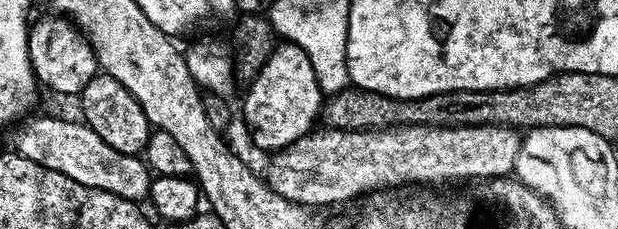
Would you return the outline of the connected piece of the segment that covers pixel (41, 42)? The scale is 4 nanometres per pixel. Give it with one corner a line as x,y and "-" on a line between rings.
67,16
40,18
31,23
28,32
28,51
37,83
49,86
56,94
78,96
98,73
96,56
92,46
81,33
73,19

